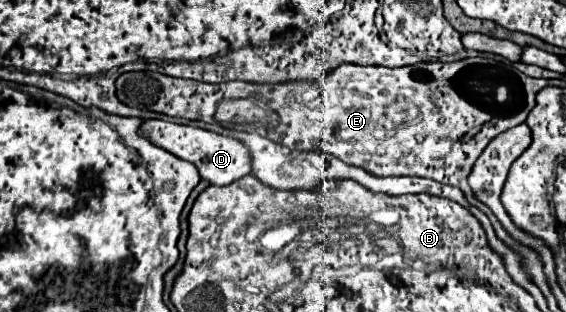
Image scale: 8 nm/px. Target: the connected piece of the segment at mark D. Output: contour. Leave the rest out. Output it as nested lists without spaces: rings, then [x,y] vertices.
[[[146,119],[140,125],[138,131],[152,145],[162,147],[162,149],[170,151],[172,155],[196,165],[196,169],[200,173],[200,179],[206,179],[210,185],[230,185],[230,183],[234,183],[240,177],[250,173],[248,151],[240,141],[236,141],[232,137],[224,137],[224,135],[204,131],[204,129],[198,129],[198,127],[168,123],[168,121],[162,121],[162,119]]]

